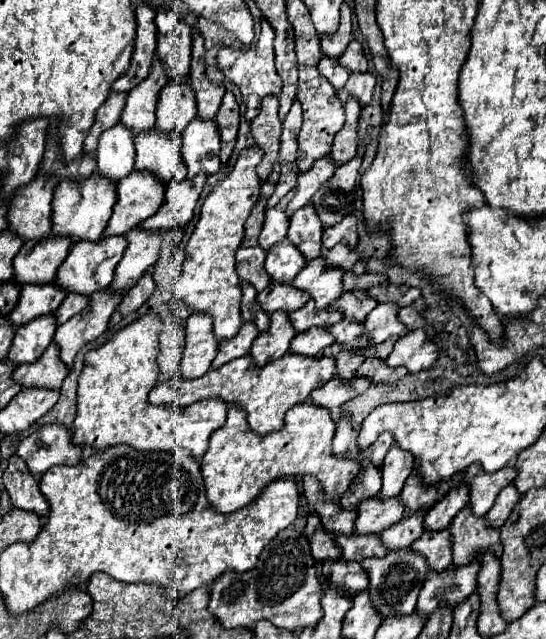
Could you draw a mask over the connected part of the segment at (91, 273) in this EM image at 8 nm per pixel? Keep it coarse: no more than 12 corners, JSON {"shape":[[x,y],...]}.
{"shape":[[125,236],[75,242],[55,282],[93,294],[111,284]]}

